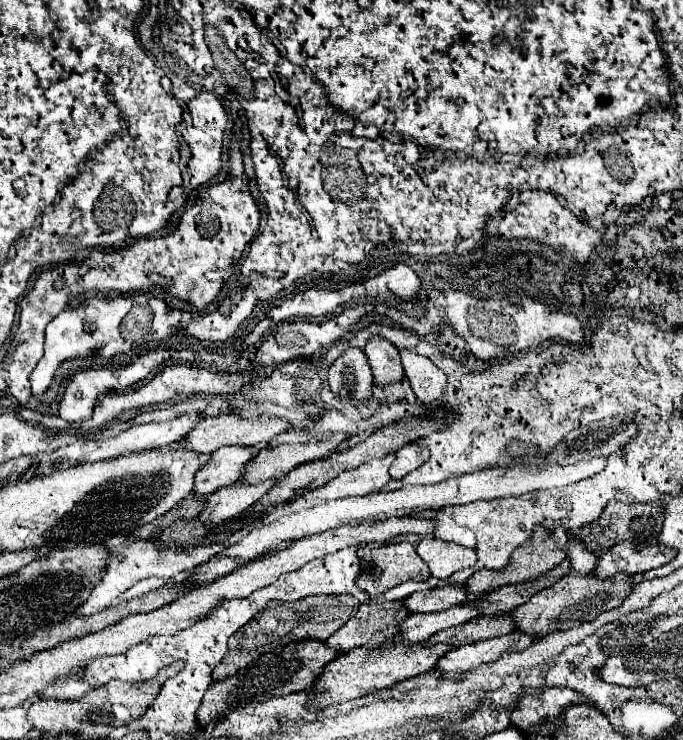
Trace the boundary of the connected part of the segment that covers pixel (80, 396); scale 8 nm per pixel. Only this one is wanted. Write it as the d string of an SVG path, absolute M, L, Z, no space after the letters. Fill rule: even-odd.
M86 369L78 371L60 401L60 417L66 421L82 421L88 419L94 411L96 399L102 393L110 393L118 387L116 377L112 377L110 369Z

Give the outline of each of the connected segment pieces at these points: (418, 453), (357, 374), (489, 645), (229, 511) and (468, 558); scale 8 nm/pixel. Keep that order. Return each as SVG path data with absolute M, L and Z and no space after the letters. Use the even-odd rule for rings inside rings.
M414 441L410 445L404 445L396 453L396 459L394 459L392 467L390 467L390 477L392 479L402 479L410 471L414 471L420 465L424 465L424 461L428 459L428 449L422 447L422 445L424 445L422 441Z
M350 347L328 369L328 381L332 393L340 397L368 399L372 395L372 369L364 351Z
M516 629L516 631L512 631L508 635L502 635L502 637L496 637L496 639L456 647L456 651L446 653L438 661L436 669L444 671L446 675L458 677L458 675L462 675L466 671L472 671L472 669L476 669L484 663L496 661L504 655L510 655L512 651L526 649L528 645L532 645L532 641L534 641L534 637L526 637L524 633L520 633L520 629Z
M268 479L256 485L238 481L234 485L222 487L206 497L204 511L200 513L200 521L210 527L210 525L220 525L226 519L238 517L248 507L252 507L262 495L266 495L276 483L278 483L276 479Z
M422 539L416 551L428 565L432 577L438 579L446 579L460 569L476 565L478 561L474 549L460 547L456 543L444 543L440 539Z

